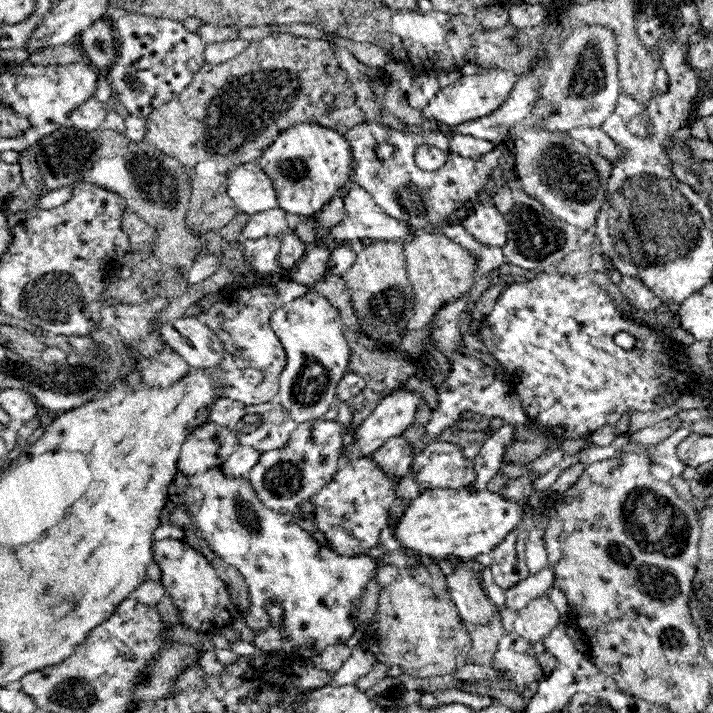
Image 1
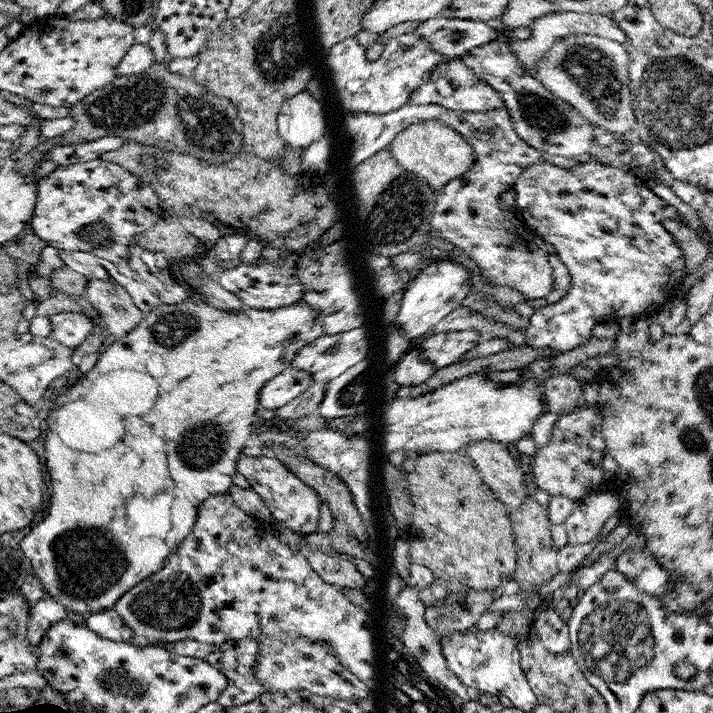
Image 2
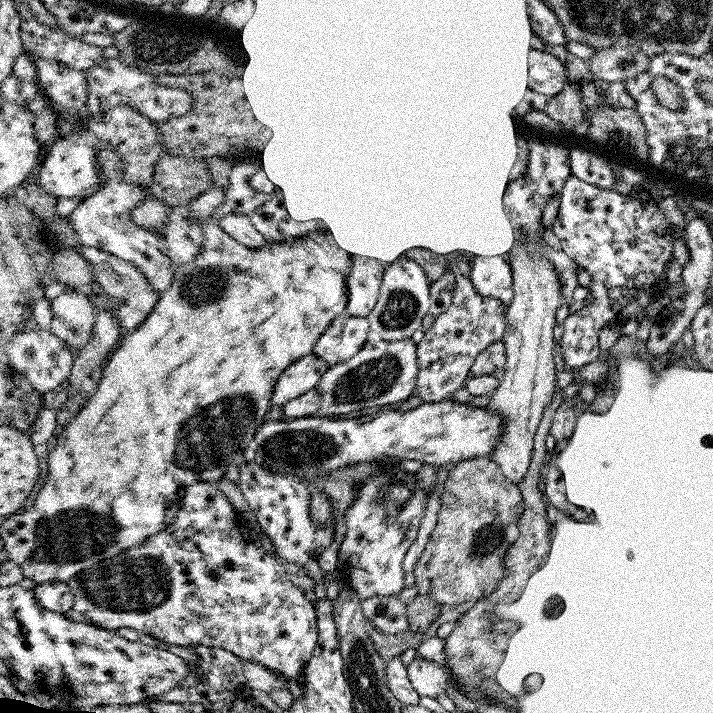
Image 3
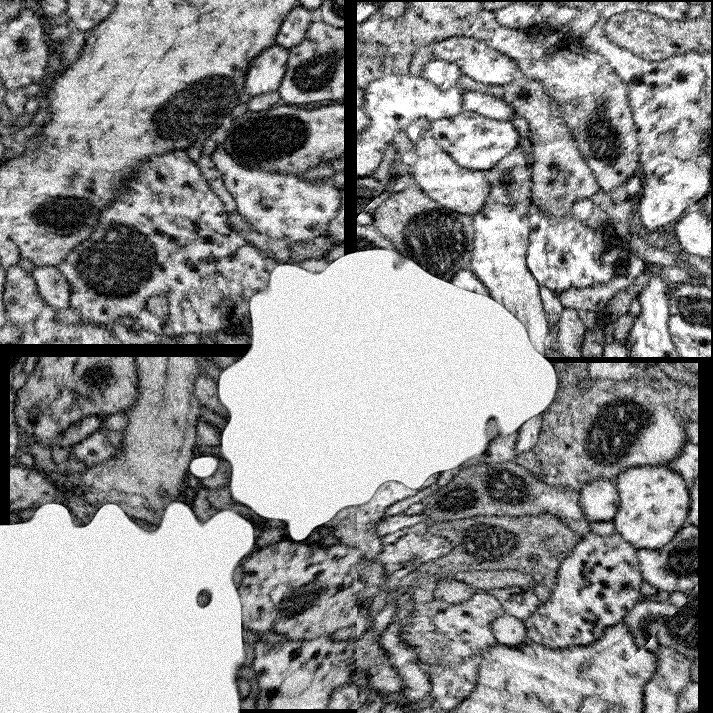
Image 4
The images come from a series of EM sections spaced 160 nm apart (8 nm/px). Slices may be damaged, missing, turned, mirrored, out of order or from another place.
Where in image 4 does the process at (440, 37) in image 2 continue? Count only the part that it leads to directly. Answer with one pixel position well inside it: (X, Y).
(448, 103)

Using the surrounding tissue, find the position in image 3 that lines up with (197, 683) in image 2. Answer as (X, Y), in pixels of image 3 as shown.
(145, 668)

